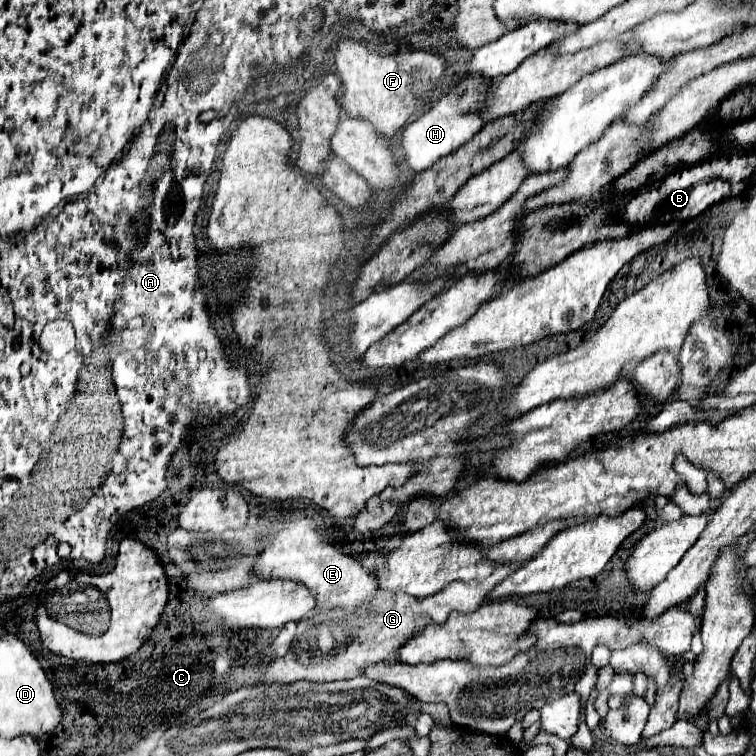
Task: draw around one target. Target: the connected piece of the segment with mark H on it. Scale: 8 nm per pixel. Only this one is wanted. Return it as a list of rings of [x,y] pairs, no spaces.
[[[469,77],[461,83],[461,87],[457,87],[457,91],[451,91],[441,101],[437,101],[429,113],[409,123],[399,135],[399,145],[405,153],[405,167],[411,169],[413,173],[421,173],[429,169],[437,159],[453,153],[463,143],[467,143],[483,127],[483,121],[477,115],[473,115],[473,111],[481,107],[489,85],[491,85],[489,79]]]

